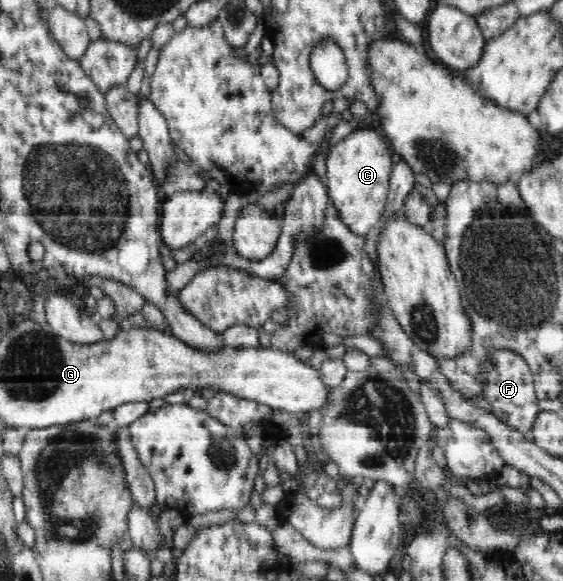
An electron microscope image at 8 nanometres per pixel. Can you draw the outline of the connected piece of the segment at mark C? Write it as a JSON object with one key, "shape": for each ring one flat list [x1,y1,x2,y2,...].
{"shape":[[366,123,332,146,326,156,326,187,330,202,337,207,342,223,355,236,366,237,381,220,389,194,392,158,380,129]]}

